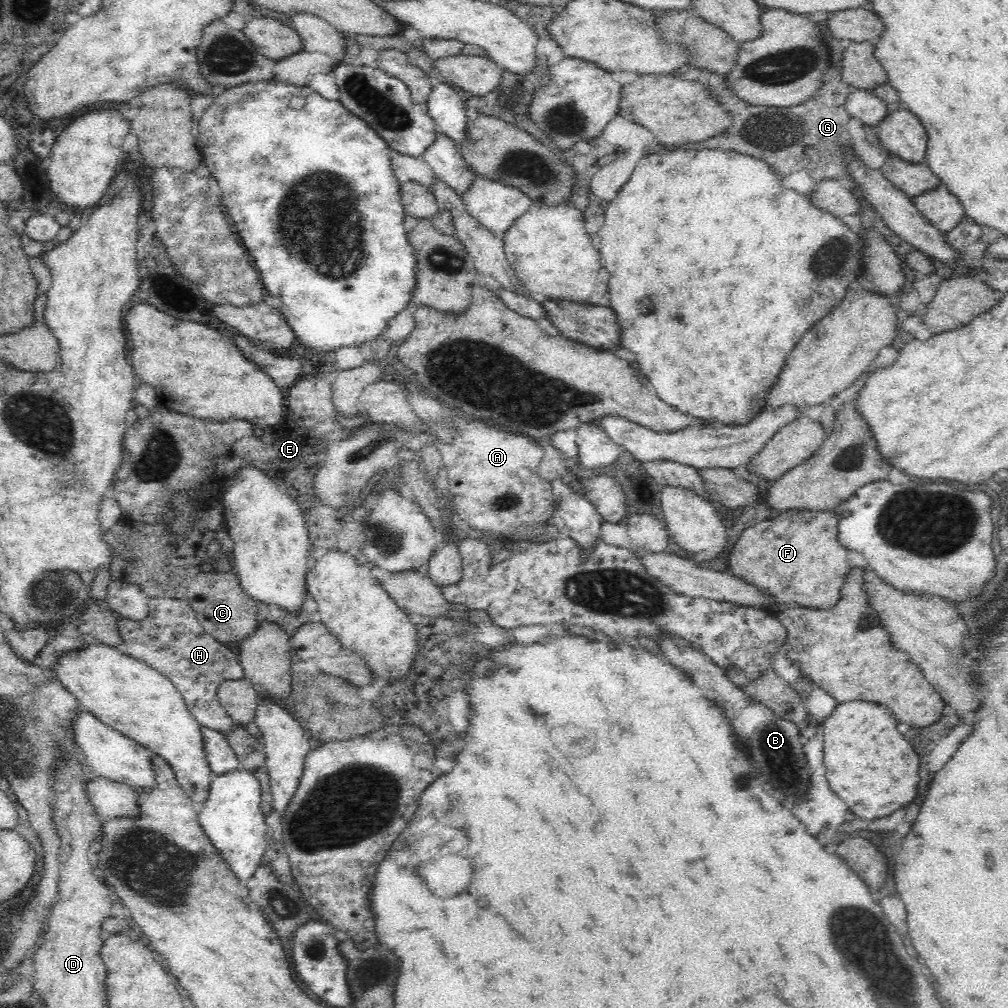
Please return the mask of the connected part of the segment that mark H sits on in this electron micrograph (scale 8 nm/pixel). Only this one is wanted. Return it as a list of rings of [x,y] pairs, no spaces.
[[[152,598],[149,600],[149,613],[143,621],[133,621],[120,614],[116,619],[127,654],[144,661],[173,682],[189,711],[203,727],[222,734],[240,727],[222,706],[218,689],[225,680],[244,678],[243,666],[232,650],[204,631],[187,599]]]

